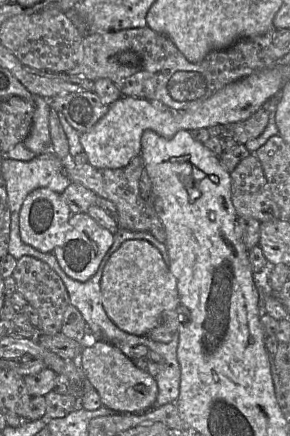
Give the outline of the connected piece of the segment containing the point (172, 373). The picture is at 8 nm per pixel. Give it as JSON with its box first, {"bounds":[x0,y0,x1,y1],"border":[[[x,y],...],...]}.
{"bounds":[124,331,181,413],"border":[[[178,331],[168,343],[153,341],[146,335],[136,336],[126,332],[124,334],[129,335],[124,337],[124,341],[127,343],[134,344],[134,347],[145,345],[150,351],[156,352],[162,357],[162,369],[154,378],[158,387],[157,398],[150,408],[140,413],[154,410],[168,403],[175,403],[179,396],[181,373],[177,359]]]}

